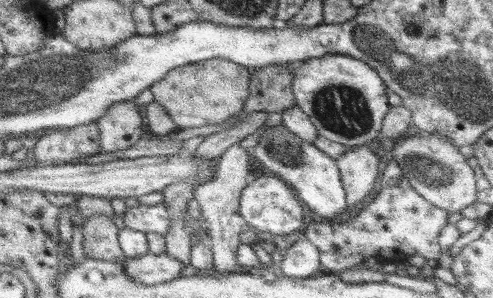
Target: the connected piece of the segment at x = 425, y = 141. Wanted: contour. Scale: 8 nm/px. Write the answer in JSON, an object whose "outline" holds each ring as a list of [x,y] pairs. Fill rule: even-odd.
{"outline":[[[418,133],[396,141],[392,149],[393,160],[400,166],[404,177],[424,199],[441,210],[452,214],[462,211],[477,201],[476,179],[474,170],[467,159],[453,146],[447,137],[440,134]]]}

